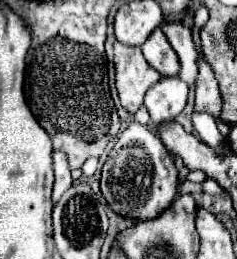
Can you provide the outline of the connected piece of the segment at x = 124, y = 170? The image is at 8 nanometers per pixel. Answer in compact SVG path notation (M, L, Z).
M133 121L121 133L103 165L101 193L109 207L123 217L135 217L141 221L155 219L173 203L177 195L177 173L173 157L161 139L151 133L149 127Z

